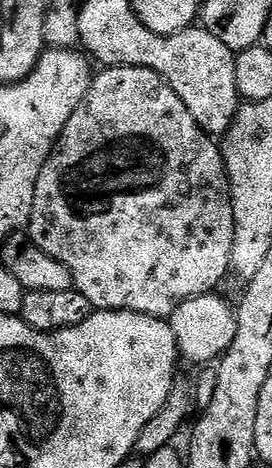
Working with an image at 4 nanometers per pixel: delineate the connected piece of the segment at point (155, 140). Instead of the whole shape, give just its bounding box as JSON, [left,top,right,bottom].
[27,67,235,320]

